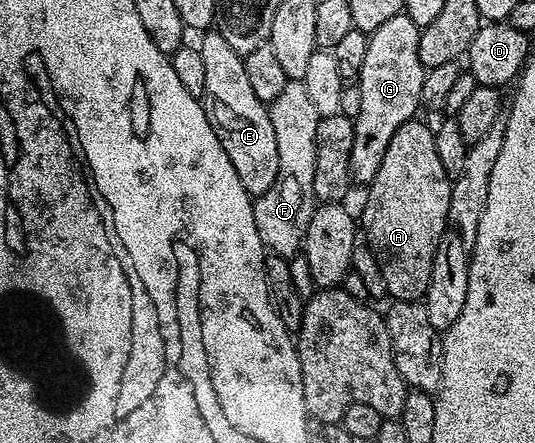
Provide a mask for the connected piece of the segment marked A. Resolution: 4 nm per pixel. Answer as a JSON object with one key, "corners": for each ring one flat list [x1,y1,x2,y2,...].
{"corners":[[415,117,400,125,396,133,392,133,392,141,388,141,388,149,384,149,384,161,380,161,380,169,376,169,376,177,368,185,370,191,366,195,366,204,362,207,360,227,366,230,365,242,370,252,380,265,380,273,384,277,386,295,391,300,412,303,425,296,432,277,432,261,436,253,436,245,440,237,448,229,450,217,450,185,451,176,446,174,444,165,440,165,440,156,436,153,434,127,421,123]]}

